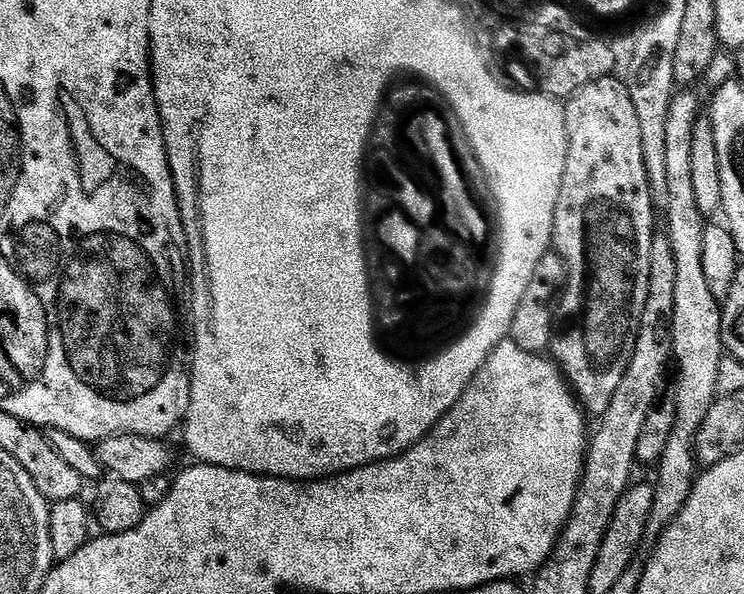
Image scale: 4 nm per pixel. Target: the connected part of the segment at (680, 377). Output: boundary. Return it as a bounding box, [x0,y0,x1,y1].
[666,90,725,444]

